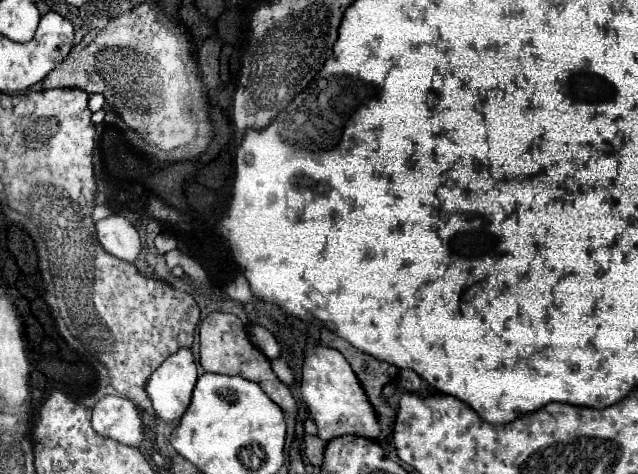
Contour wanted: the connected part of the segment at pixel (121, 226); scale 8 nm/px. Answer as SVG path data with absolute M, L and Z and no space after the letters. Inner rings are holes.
M118 214L96 222L96 236L104 250L126 262L134 262L140 254L140 236L134 224Z

